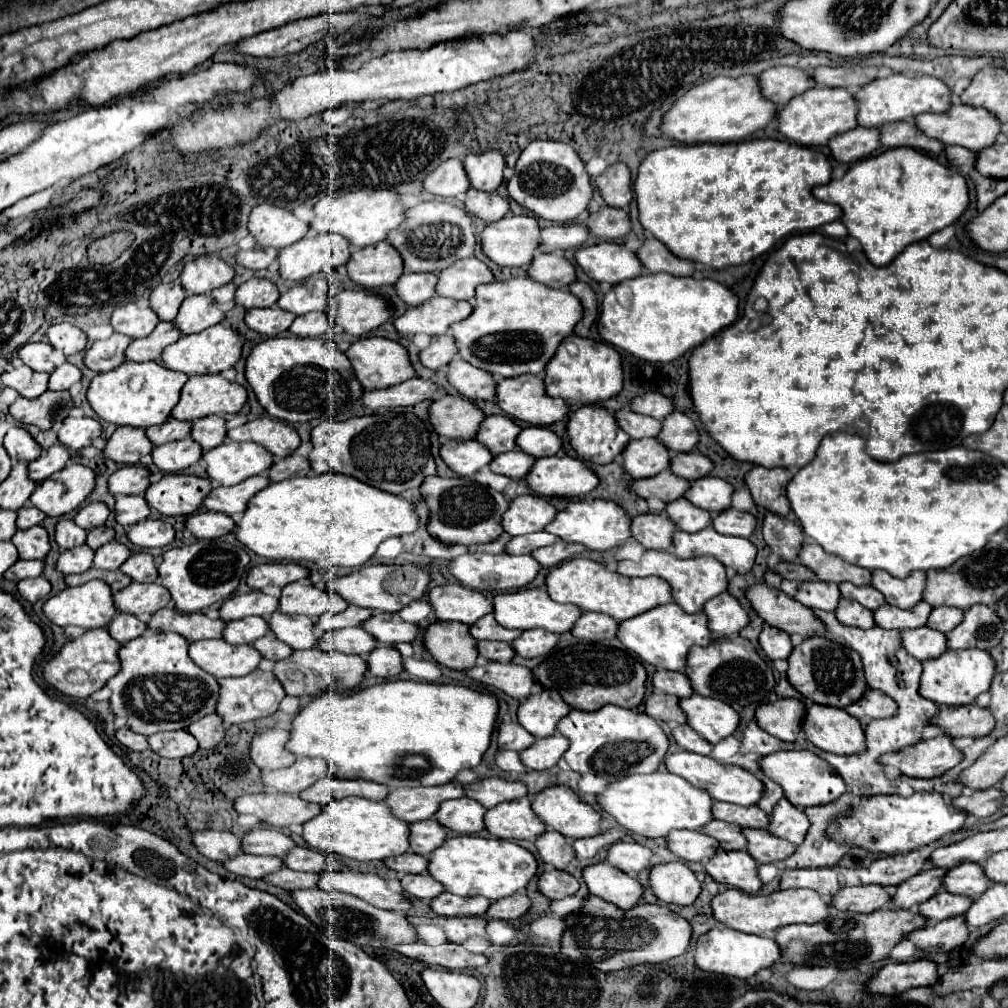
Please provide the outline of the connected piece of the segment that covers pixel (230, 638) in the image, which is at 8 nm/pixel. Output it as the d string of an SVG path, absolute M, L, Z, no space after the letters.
M245 617L237 621L227 621L223 629L223 639L231 645L241 643L253 643L253 639L259 639L269 633L269 625L261 617Z

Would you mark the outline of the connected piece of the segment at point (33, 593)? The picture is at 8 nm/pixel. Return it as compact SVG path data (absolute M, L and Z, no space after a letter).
M35 577L35 579L25 579L17 583L17 591L23 599L27 599L29 603L35 603L39 599L45 599L51 591L51 585L45 577Z

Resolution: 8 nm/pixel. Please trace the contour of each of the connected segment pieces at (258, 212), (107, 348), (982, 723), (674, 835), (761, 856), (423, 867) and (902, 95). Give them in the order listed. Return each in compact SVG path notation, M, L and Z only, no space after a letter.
M257 205L249 215L247 229L259 247L273 249L283 249L291 243L297 243L309 231L307 223L299 221L293 213L273 205Z
M113 333L105 341L95 341L85 351L83 365L95 373L111 371L123 363L123 357L125 357L123 353L125 353L127 343L131 343L131 339L125 339L125 335L117 335L117 333Z
M975 703L961 707L939 705L939 713L929 719L929 723L937 725L945 735L953 737L953 744L959 750L970 746L975 739L989 735L989 731L995 727L993 715Z
M671 831L665 841L667 849L681 861L705 863L719 851L719 843L701 831Z
M745 829L743 835L747 839L745 851L757 861L757 865L787 859L795 851L795 845L785 843L785 839L767 835L767 829Z
M411 851L399 855L399 857L389 857L383 861L389 869L393 871L403 871L403 873L423 873L427 871L427 865L429 865L429 859L427 857L421 857L421 855L413 855Z
M893 73L887 77L879 77L867 83L865 87L861 87L853 97L857 101L857 123L861 127L877 127L889 121L889 119L871 121L871 117L895 117L891 121L907 121L921 113L941 113L951 107L949 105L951 91L947 89L947 85L943 85L941 79L929 77L929 75L909 77L909 75Z

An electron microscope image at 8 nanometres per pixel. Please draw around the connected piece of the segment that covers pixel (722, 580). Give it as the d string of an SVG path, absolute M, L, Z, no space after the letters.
M645 551L639 561L619 561L617 573L625 577L647 577L657 575L671 585L673 603L677 603L685 613L699 613L705 601L713 595L719 595L727 589L727 573L725 565L713 557L689 557L679 559L671 551Z

